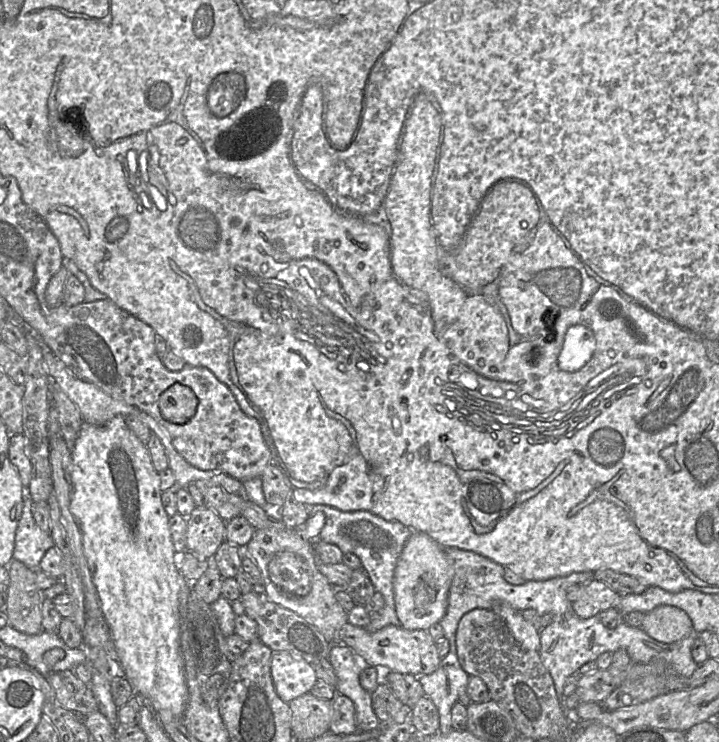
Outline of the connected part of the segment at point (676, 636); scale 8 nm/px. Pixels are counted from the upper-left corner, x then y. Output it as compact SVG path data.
M660 605L645 613L641 628L653 639L663 643L679 641L694 632L688 614L671 605Z

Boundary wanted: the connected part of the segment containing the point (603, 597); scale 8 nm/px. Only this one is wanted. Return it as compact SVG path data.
M591 580L583 584L583 594L573 602L575 613L581 618L589 618L609 608L617 608L621 595L602 581Z

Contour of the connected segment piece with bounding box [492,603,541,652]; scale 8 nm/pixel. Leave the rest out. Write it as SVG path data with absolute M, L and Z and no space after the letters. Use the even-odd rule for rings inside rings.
M496 603L492 610L506 623L515 640L525 650L540 652L540 631L507 603Z

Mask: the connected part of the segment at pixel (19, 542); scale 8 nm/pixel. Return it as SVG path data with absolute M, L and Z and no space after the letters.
M26 497L22 516L18 523L15 536L13 559L36 570L48 549L54 546L51 534L44 532L34 520L32 512L33 501Z

